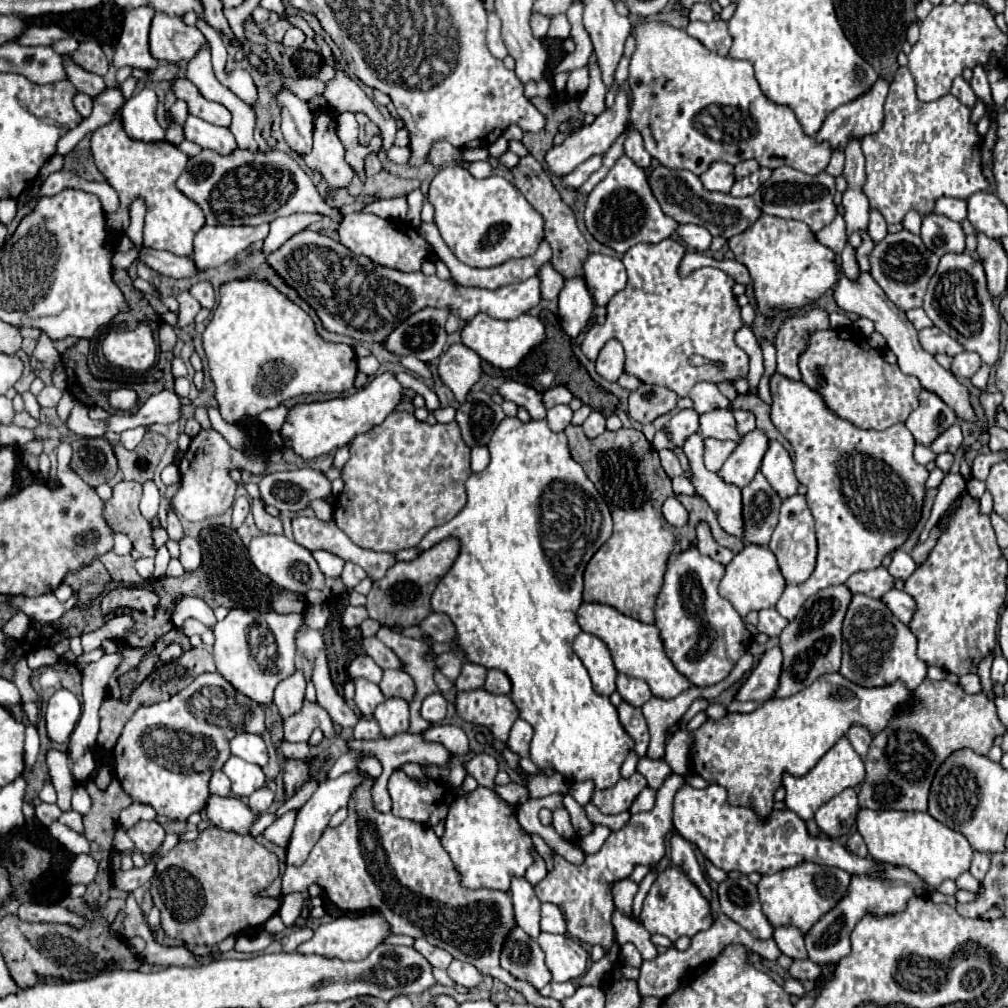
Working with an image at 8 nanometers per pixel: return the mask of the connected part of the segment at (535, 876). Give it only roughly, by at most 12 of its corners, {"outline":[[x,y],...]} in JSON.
{"outline":[[533,853],[535,863],[527,869],[525,879],[535,887],[545,875],[545,861]]}

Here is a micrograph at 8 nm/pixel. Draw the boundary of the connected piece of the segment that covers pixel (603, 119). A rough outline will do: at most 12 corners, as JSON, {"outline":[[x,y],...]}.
{"outline":[[629,97],[547,153],[551,173],[567,175],[591,155],[603,155],[625,131]]}

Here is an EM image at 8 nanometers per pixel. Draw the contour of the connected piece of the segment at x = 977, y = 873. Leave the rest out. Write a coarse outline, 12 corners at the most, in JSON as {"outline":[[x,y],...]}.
{"outline":[[975,853],[971,875],[983,881],[989,871],[989,853]]}

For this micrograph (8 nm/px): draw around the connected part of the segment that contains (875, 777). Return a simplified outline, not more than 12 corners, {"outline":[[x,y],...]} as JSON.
{"outline":[[925,679],[871,739],[863,809],[927,811],[939,765],[1005,733],[983,693]]}

